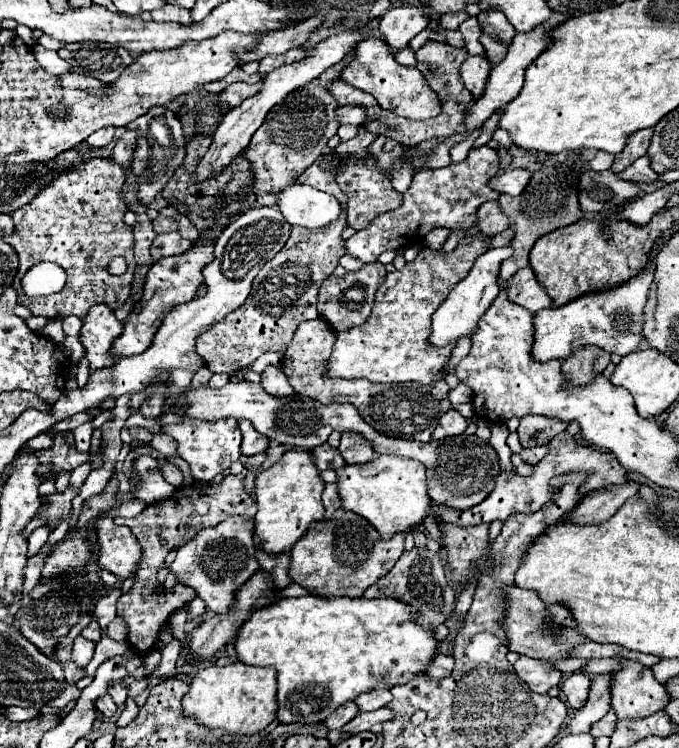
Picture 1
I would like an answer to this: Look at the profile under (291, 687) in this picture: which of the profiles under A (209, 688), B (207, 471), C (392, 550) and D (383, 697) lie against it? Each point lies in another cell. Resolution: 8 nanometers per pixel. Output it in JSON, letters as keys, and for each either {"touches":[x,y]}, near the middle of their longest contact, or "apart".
{"A":{"touches":[276,680]},"B":"apart","C":{"touches":[335,596]},"D":{"touches":[373,689]}}

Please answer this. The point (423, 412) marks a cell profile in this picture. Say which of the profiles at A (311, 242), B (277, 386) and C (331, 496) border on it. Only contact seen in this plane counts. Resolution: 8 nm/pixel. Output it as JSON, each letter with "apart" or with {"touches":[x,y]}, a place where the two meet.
{"A":{"touches":[296,330]},"B":{"touches":[286,379]},"C":"apart"}

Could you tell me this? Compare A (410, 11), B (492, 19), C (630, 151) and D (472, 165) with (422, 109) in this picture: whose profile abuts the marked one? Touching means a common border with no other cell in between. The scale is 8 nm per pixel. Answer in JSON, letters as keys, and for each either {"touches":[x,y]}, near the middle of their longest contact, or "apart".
{"A":{"touches":[387,46]},"B":"apart","C":"apart","D":"apart"}

